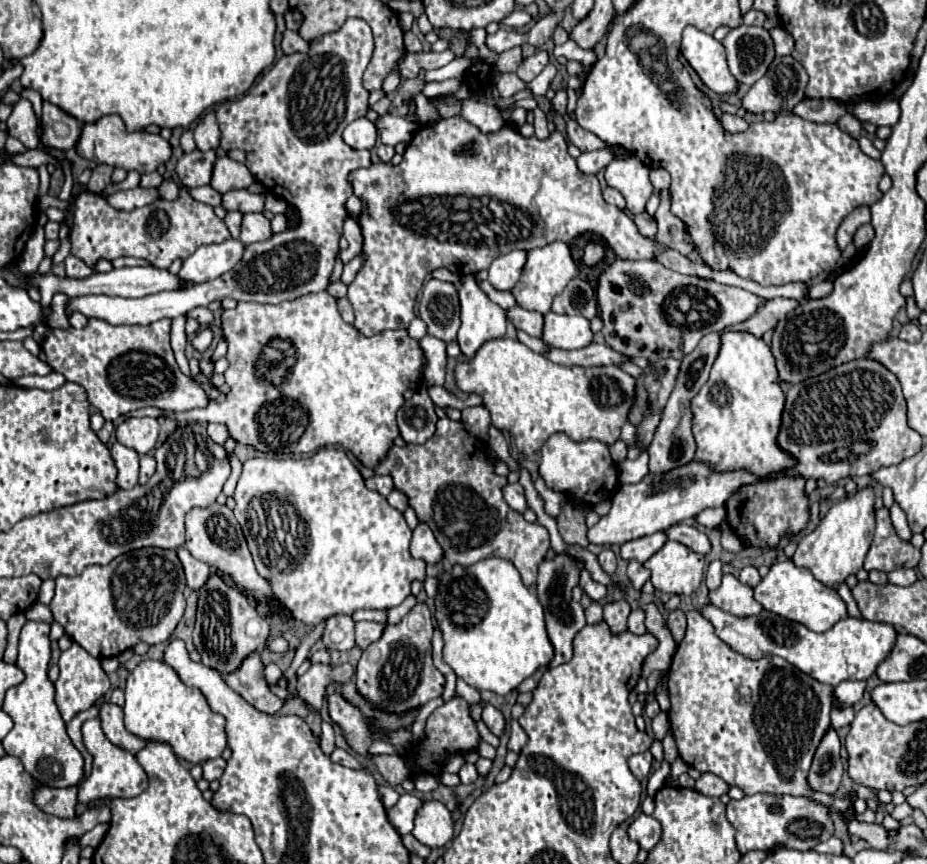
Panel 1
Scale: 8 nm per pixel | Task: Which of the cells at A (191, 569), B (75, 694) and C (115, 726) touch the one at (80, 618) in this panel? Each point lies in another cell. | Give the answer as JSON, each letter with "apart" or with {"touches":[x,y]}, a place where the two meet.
{"A":{"touches":[181,565]},"B":{"touches":[86,650]},"C":"apart"}

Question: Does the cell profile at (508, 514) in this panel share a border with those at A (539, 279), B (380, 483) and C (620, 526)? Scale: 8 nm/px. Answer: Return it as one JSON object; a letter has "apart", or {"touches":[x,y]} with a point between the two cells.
{"A":"apart","B":{"touches":[386,475]},"C":"apart"}

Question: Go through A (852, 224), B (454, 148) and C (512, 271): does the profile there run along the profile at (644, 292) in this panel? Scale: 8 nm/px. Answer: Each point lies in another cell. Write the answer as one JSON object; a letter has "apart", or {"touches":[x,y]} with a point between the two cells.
{"A":"apart","B":{"touches":[637,259]},"C":"apart"}

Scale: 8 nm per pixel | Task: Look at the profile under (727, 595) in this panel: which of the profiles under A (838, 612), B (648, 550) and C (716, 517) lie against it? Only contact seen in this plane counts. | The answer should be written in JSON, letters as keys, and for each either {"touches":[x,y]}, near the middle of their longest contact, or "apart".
{"A":{"touches":[756,600]},"B":"apart","C":"apart"}

